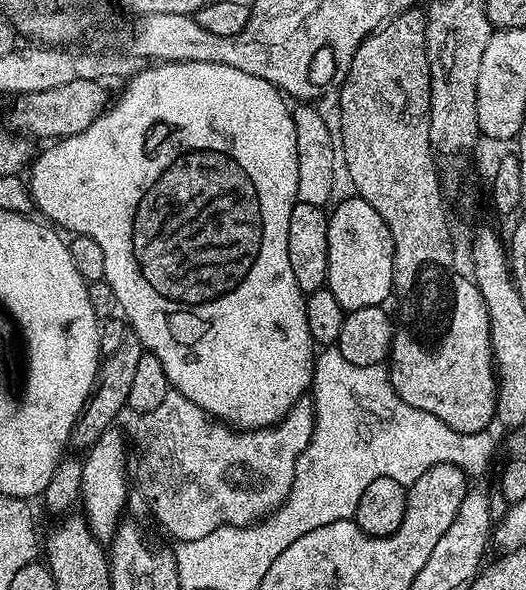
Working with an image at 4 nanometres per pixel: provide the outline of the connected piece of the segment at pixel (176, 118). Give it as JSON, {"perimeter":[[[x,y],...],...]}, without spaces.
{"perimeter":[[[158,61],[144,68],[142,72],[136,73],[135,76],[126,79],[124,86],[126,88],[119,93],[118,100],[115,103],[113,100],[106,110],[102,112],[102,116],[96,121],[92,121],[92,125],[88,125],[88,129],[84,129],[75,135],[69,135],[67,139],[51,142],[47,146],[50,148],[39,159],[37,156],[33,160],[32,166],[29,168],[29,171],[31,171],[30,175],[28,174],[28,182],[30,184],[30,192],[34,198],[34,206],[39,212],[42,210],[47,215],[45,218],[51,224],[57,225],[59,228],[67,227],[70,233],[87,235],[92,237],[92,241],[99,243],[100,250],[104,253],[105,281],[116,293],[121,314],[124,316],[129,330],[142,343],[143,348],[149,354],[155,355],[160,360],[160,365],[164,365],[164,373],[168,377],[173,390],[179,391],[184,397],[188,397],[188,401],[200,405],[200,409],[204,409],[209,415],[213,415],[215,419],[229,423],[235,429],[255,431],[261,427],[272,427],[281,419],[284,419],[287,413],[294,408],[296,401],[300,401],[311,390],[314,382],[314,356],[316,354],[314,338],[308,333],[308,317],[304,317],[306,295],[300,289],[300,285],[296,285],[296,277],[292,274],[292,261],[288,261],[288,225],[292,217],[292,209],[295,203],[299,202],[297,197],[296,128],[293,125],[291,104],[287,102],[282,92],[268,81],[264,81],[260,77],[252,77],[252,73],[244,73],[240,69],[232,69],[232,65],[216,65],[208,61],[188,61],[187,63]]]}

